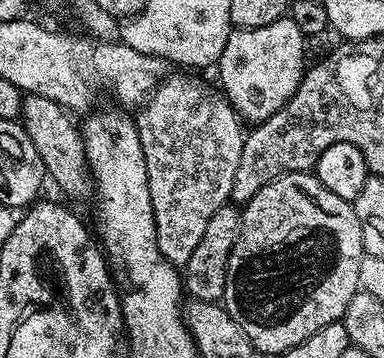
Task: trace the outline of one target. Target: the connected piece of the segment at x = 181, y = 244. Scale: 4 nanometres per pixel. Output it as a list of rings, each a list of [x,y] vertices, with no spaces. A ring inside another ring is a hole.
[[[179,73],[183,75],[168,74],[166,78],[160,82],[145,99],[145,102],[138,108],[137,126],[139,128],[139,140],[141,141],[141,149],[145,153],[145,169],[149,177],[147,188],[149,189],[149,197],[153,201],[153,217],[155,218],[155,240],[161,249],[161,253],[170,263],[176,265],[186,265],[189,257],[193,257],[193,249],[197,249],[197,241],[201,241],[201,236],[205,234],[205,225],[209,225],[209,217],[213,217],[213,213],[217,213],[217,209],[224,206],[231,199],[231,190],[233,189],[233,181],[237,177],[237,165],[241,161],[241,149],[245,138],[245,127],[239,118],[239,114],[235,112],[235,108],[231,106],[231,102],[223,94],[222,90],[210,87],[203,79],[198,79],[195,73]]]

